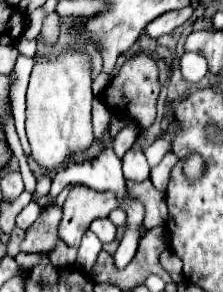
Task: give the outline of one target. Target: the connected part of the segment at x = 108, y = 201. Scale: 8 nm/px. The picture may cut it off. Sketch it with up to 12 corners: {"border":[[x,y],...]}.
{"border":[[72,186],[58,224],[78,248],[96,218],[118,208],[116,194]]}

